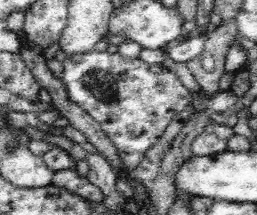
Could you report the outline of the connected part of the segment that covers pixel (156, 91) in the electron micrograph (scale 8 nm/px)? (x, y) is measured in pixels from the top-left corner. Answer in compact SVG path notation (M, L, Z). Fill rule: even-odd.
M92 50L66 56L62 62L62 75L59 80L66 88L69 100L79 105L94 121L97 121L102 131L113 141L122 160L123 167L133 170L144 159L144 154L162 137L164 129L172 121L176 113L190 105L192 94L180 82L178 75L164 66L144 62L140 57L130 58L119 52L108 53Z

